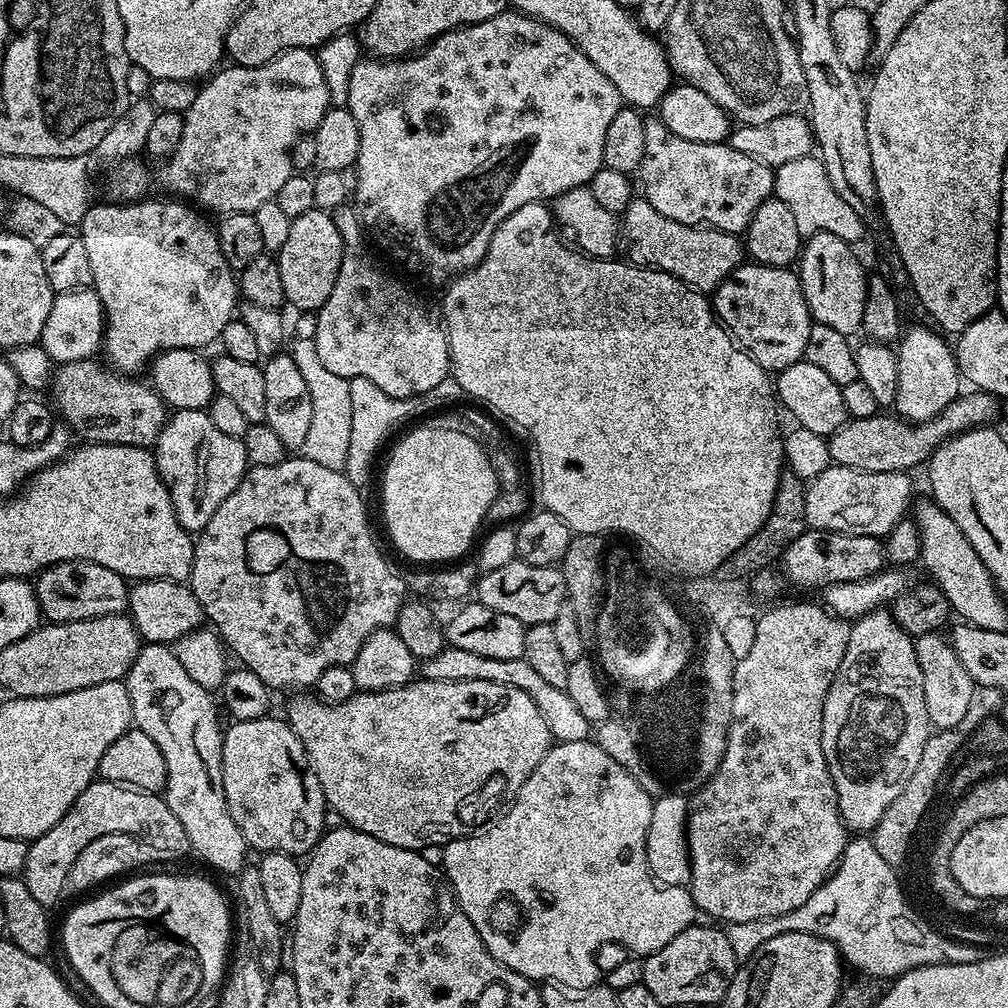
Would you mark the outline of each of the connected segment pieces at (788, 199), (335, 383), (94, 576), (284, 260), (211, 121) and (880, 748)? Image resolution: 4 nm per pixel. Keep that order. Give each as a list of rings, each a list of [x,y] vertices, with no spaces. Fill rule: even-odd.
[[[815,155],[794,159],[776,168],[773,173],[773,195],[775,199],[785,202],[792,211],[802,238],[813,236],[816,232],[826,232],[856,244],[864,234],[865,221],[839,197],[830,185],[824,164]]]
[[[293,339],[291,344],[290,355],[294,358],[294,366],[298,366],[302,378],[306,381],[306,390],[310,390],[310,402],[314,410],[313,416],[310,417],[310,431],[306,433],[306,442],[302,449],[303,459],[309,460],[310,462],[318,462],[318,466],[330,466],[331,468],[343,469],[350,439],[351,408],[350,386],[348,385],[348,381],[338,374],[330,374],[330,370],[326,370],[326,366],[322,366],[322,362],[316,353],[315,340]]]
[[[71,560],[44,569],[35,577],[34,587],[43,619],[53,624],[121,615],[127,609],[130,591],[129,581],[123,576],[85,560]]]
[[[311,208],[306,214],[293,216],[290,235],[278,253],[285,301],[300,312],[319,310],[326,298],[330,298],[330,290],[334,290],[334,278],[338,278],[343,253],[344,243],[338,234],[338,226],[334,226],[331,212]]]
[[[292,48],[262,66],[227,67],[221,67],[207,81],[209,84],[197,91],[194,102],[183,113],[182,138],[176,143],[171,156],[167,157],[165,164],[168,165],[160,172],[160,184],[168,191],[165,193],[183,198],[201,209],[209,208],[219,214],[255,214],[258,206],[275,200],[286,178],[294,175],[290,155],[292,147],[300,141],[301,136],[315,133],[316,127],[328,113],[330,101],[316,52],[307,48]]]
[[[887,607],[874,608],[865,616],[857,616],[850,630],[850,642],[846,642],[846,654],[842,658],[842,666],[838,666],[838,674],[826,694],[826,702],[822,710],[822,754],[826,758],[826,766],[830,770],[834,790],[838,794],[838,806],[840,807],[840,816],[844,820],[845,829],[856,834],[868,834],[873,831],[887,808],[898,798],[898,794],[901,794],[902,788],[906,786],[906,782],[914,773],[929,735],[930,725],[926,714],[926,698],[922,690],[922,670],[918,666],[913,637],[906,635],[900,629],[898,622],[892,617],[891,611]]]

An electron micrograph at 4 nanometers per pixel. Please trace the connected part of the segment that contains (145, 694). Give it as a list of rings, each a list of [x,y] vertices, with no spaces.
[[[145,643],[141,647],[136,660],[130,666],[126,677],[130,694],[130,710],[132,723],[150,738],[162,750],[162,758],[166,758],[168,780],[164,783],[162,793],[165,802],[174,808],[192,808],[192,816],[196,820],[228,820],[230,810],[226,806],[226,794],[222,786],[222,724],[216,721],[218,704],[212,701],[213,693],[209,689],[198,686],[190,674],[178,662],[175,651],[167,644]]]

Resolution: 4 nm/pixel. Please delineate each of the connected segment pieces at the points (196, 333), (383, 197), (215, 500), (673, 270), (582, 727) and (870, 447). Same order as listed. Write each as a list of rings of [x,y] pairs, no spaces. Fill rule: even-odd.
[[[141,198],[135,202],[112,202],[116,204],[96,204],[89,207],[87,214],[81,218],[78,225],[79,235],[84,238],[86,254],[90,254],[90,270],[92,271],[92,288],[98,294],[98,298],[104,307],[104,341],[102,343],[103,355],[108,355],[107,363],[115,371],[121,374],[140,374],[147,369],[153,359],[161,352],[171,348],[195,348],[204,350],[207,344],[215,345],[220,339],[222,330],[227,326],[238,312],[238,280],[234,275],[234,269],[228,265],[222,254],[220,237],[217,229],[212,228],[199,216],[201,213],[195,207],[181,202],[176,198],[164,198],[168,200],[152,200],[153,198]]]
[[[505,10],[499,12],[494,18],[486,18],[486,22],[478,22],[477,24],[467,24],[465,28],[455,28],[452,32],[442,34],[437,40],[433,40],[423,50],[405,56],[399,60],[381,60],[379,58],[361,58],[354,66],[354,70],[350,74],[350,86],[348,87],[347,109],[354,118],[354,122],[358,124],[360,137],[358,138],[358,158],[354,165],[354,173],[356,172],[356,180],[354,176],[354,207],[360,224],[369,237],[376,239],[376,244],[388,256],[393,256],[402,267],[408,272],[413,272],[420,280],[425,280],[428,284],[447,285],[456,279],[462,272],[475,268],[483,256],[488,253],[488,243],[494,234],[494,230],[498,230],[498,226],[506,218],[510,218],[510,214],[514,214],[514,210],[518,210],[518,206],[526,206],[527,204],[535,204],[537,202],[548,202],[553,198],[562,195],[566,190],[574,190],[591,185],[594,174],[598,174],[598,170],[604,167],[604,155],[602,154],[602,146],[606,146],[606,130],[610,127],[610,122],[614,118],[614,114],[618,114],[618,110],[622,106],[622,101],[618,90],[614,86],[614,82],[610,82],[610,78],[606,78],[606,74],[602,74],[602,70],[598,70],[598,66],[594,66],[594,62],[590,62],[590,58],[586,58],[586,54],[582,54],[582,50],[578,50],[578,46],[574,42],[570,42],[570,38],[566,38],[566,34],[562,34],[558,30],[554,30],[549,24],[543,24],[541,20],[536,20],[532,16],[526,16],[523,12],[515,10]]]
[[[204,410],[173,411],[158,434],[154,455],[162,482],[168,487],[178,522],[187,532],[193,534],[201,532],[206,522],[214,518],[214,510],[218,510],[218,506],[222,506],[222,502],[226,502],[226,498],[234,494],[238,482],[242,482],[245,472],[250,467],[243,440],[230,438],[230,434],[222,434],[222,430],[216,429],[214,422],[210,422],[207,411]]]
[[[634,198],[630,206],[622,213],[622,232],[632,243],[632,248],[641,256],[645,265],[658,268],[660,271],[678,278],[683,284],[698,292],[711,294],[734,269],[742,263],[742,244],[731,232],[720,232],[716,228],[674,222],[674,218],[666,218],[666,214],[658,214],[654,206],[646,198]]]
[[[446,646],[434,658],[423,661],[418,668],[419,675],[426,680],[445,680],[446,682],[498,682],[502,686],[514,686],[522,690],[522,694],[530,694],[530,702],[538,706],[542,718],[546,718],[546,726],[552,732],[553,737],[560,742],[578,742],[589,739],[590,725],[574,706],[570,699],[570,694],[558,686],[550,686],[526,662],[523,656],[518,658],[482,658],[482,654],[474,654],[471,650],[458,650],[451,646]]]
[[[968,390],[956,397],[942,414],[921,424],[913,424],[892,414],[877,414],[870,418],[849,419],[832,436],[827,437],[832,464],[841,464],[854,470],[867,472],[908,472],[927,465],[932,453],[943,440],[957,432],[988,426],[1000,412],[1001,401],[979,390]]]

